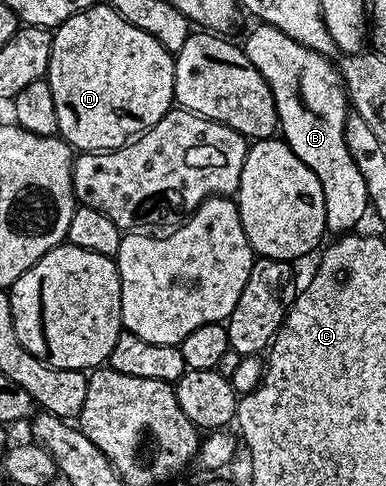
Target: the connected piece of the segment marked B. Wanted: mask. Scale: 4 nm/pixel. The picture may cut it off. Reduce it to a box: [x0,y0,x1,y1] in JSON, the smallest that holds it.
[242,22,370,236]

